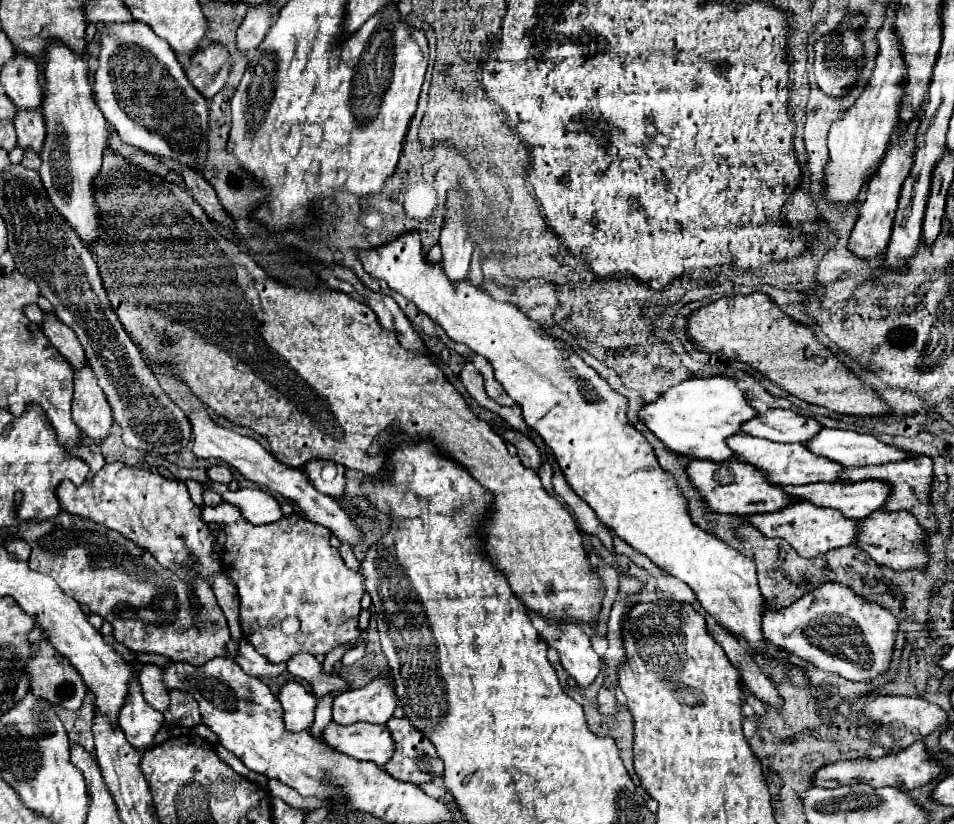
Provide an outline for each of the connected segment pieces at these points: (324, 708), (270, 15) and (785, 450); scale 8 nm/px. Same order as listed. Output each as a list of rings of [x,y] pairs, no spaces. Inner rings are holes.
[[[326,694],[318,700],[318,706],[316,706],[316,716],[314,716],[314,724],[310,728],[310,732],[314,734],[314,738],[320,738],[320,732],[324,730],[324,724],[330,724],[332,722],[332,696]]]
[[[272,2],[260,4],[260,8],[248,8],[246,18],[242,20],[238,28],[238,50],[240,52],[252,52],[260,46],[260,40],[264,40],[268,28],[274,24],[276,8]]]
[[[736,434],[728,438],[728,446],[734,450],[738,460],[754,464],[756,468],[764,470],[766,476],[776,484],[812,484],[812,482],[834,482],[836,476],[842,472],[842,464],[836,464],[832,460],[824,460],[822,456],[816,456],[814,452],[808,452],[804,444],[776,444],[770,440],[760,440],[754,436]]]

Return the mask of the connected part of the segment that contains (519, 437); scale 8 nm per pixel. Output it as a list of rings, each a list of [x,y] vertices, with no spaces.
[[[500,428],[498,434],[516,446],[518,450],[518,456],[522,460],[524,466],[532,466],[534,470],[538,470],[542,466],[542,456],[540,456],[540,450],[536,448],[536,444],[522,432],[516,432],[516,430],[510,430],[510,428]]]

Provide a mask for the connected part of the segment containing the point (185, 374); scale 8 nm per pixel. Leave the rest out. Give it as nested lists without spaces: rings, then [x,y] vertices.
[[[110,146],[104,148],[104,162],[102,162],[102,170],[100,170],[100,176],[96,176],[94,180],[94,186],[96,190],[104,188],[104,186],[114,186],[116,192],[122,190],[126,196],[124,196],[124,214],[118,212],[118,218],[122,218],[122,224],[128,224],[128,228],[136,228],[136,240],[132,240],[128,236],[128,240],[112,240],[112,238],[98,238],[92,242],[90,250],[94,254],[94,260],[100,268],[100,278],[104,282],[104,290],[108,294],[108,300],[112,304],[112,310],[116,312],[122,328],[128,332],[128,336],[132,336],[132,342],[136,346],[142,348],[142,352],[156,364],[168,368],[180,382],[184,382],[192,394],[196,398],[200,398],[208,408],[212,408],[218,416],[226,418],[228,422],[232,424],[238,424],[238,426],[244,426],[244,428],[250,428],[262,436],[266,436],[268,444],[270,444],[270,450],[274,454],[274,458],[282,464],[290,464],[292,468],[300,468],[304,466],[310,458],[316,458],[316,460],[332,460],[332,462],[338,462],[346,468],[352,468],[352,470],[360,470],[368,476],[374,476],[376,472],[382,470],[384,466],[384,456],[376,456],[376,458],[370,458],[366,456],[366,450],[368,446],[372,444],[374,436],[384,430],[388,424],[394,424],[394,428],[398,432],[402,432],[402,440],[404,442],[412,442],[412,440],[432,440],[440,452],[456,462],[460,462],[462,466],[468,468],[468,472],[488,490],[492,490],[494,494],[494,510],[492,510],[492,516],[484,528],[484,536],[488,536],[486,544],[488,544],[488,554],[492,556],[492,560],[496,562],[496,566],[500,570],[504,570],[504,574],[508,576],[508,582],[512,586],[512,592],[524,602],[524,606],[532,612],[536,612],[538,616],[542,616],[548,624],[566,624],[566,622],[576,622],[576,624],[586,624],[590,628],[596,628],[598,624],[598,616],[600,616],[600,610],[602,610],[602,600],[604,600],[604,588],[602,588],[602,580],[600,576],[594,572],[592,564],[590,564],[590,558],[588,558],[588,552],[584,550],[584,544],[582,544],[582,536],[580,536],[580,530],[572,518],[572,514],[552,496],[546,494],[546,490],[542,488],[540,484],[540,478],[534,470],[530,468],[524,468],[518,460],[518,456],[510,456],[508,450],[506,450],[506,444],[504,440],[492,432],[492,428],[488,426],[488,422],[480,420],[466,404],[464,396],[460,392],[456,392],[456,388],[446,380],[444,372],[426,356],[422,354],[416,354],[416,352],[410,352],[410,350],[404,350],[398,340],[396,340],[396,334],[386,330],[378,320],[376,320],[376,314],[372,312],[372,308],[368,308],[366,304],[360,304],[358,300],[352,300],[350,296],[344,296],[342,292],[336,292],[334,288],[298,288],[298,286],[290,286],[290,284],[282,284],[274,278],[266,278],[264,280],[264,270],[252,260],[252,256],[248,252],[244,252],[236,242],[216,234],[216,226],[214,222],[206,216],[206,212],[200,208],[200,204],[196,204],[196,200],[188,194],[186,188],[180,188],[164,178],[160,178],[158,174],[150,174],[146,172],[144,168],[140,166],[134,166],[130,164],[130,160],[126,160],[124,156],[120,156],[118,152],[114,152]]]

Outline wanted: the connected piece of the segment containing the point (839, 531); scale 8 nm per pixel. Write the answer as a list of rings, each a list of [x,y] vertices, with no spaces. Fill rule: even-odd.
[[[792,504],[784,508],[784,512],[772,512],[772,514],[760,514],[760,516],[748,516],[750,524],[754,524],[764,536],[768,538],[784,538],[800,556],[804,558],[816,558],[820,554],[826,554],[832,548],[840,546],[854,546],[858,534],[858,520],[848,520],[842,512],[836,512],[832,508],[816,508],[814,504]]]

